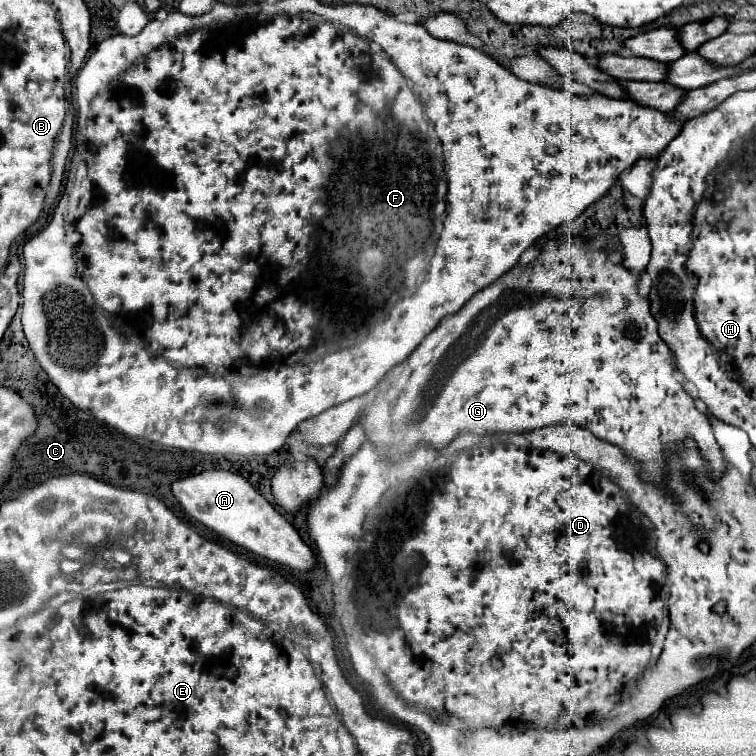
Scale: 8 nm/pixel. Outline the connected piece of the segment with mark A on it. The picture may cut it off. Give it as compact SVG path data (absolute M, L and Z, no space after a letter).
M204 470L200 474L172 482L170 490L190 518L222 534L230 542L300 572L316 566L312 550L304 544L296 528L242 476L226 470Z

